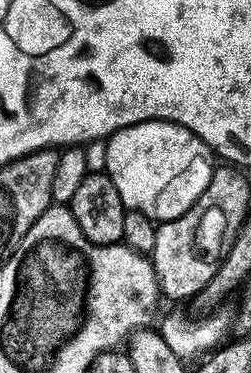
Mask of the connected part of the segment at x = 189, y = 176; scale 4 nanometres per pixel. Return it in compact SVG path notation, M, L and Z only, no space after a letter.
M147 120L141 124L131 124L126 126L122 130L112 133L106 140L106 162L104 163L104 171L108 173L108 176L114 182L114 190L118 190L118 198L122 198L125 209L141 212L147 216L151 216L153 221L163 222L166 220L173 220L179 216L184 216L186 210L190 210L190 206L194 206L194 202L202 194L202 190L206 190L206 186L210 182L212 173L214 171L214 164L208 161L210 157L210 149L199 140L195 134L190 130L186 130L180 124L171 124L169 120Z

